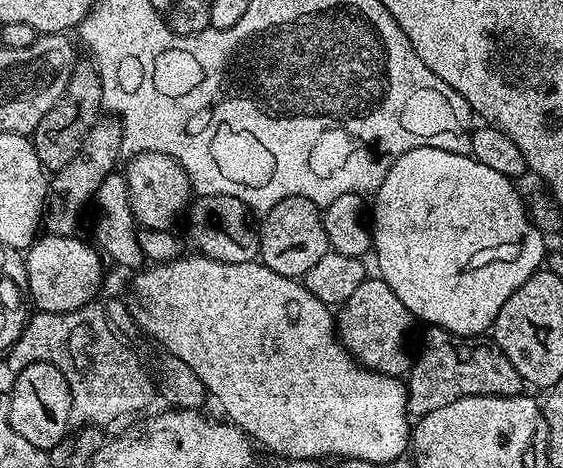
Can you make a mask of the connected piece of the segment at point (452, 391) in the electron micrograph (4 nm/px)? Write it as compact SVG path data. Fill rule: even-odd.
M438 327L426 331L423 346L419 354L414 354L405 377L407 412L412 418L429 415L429 411L437 411L437 407L445 407L445 403L457 403L462 397L517 397L524 392L523 376L490 340L456 337Z

